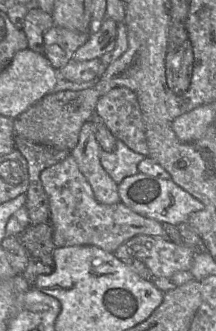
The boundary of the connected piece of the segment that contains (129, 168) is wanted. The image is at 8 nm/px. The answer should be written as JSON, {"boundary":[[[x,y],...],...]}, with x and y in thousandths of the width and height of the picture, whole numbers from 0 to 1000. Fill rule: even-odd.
{"boundary":[[[537,423],[523,456],[491,459],[463,447],[463,489],[486,517],[537,556],[574,538],[634,526],[648,468],[597,450],[565,426]]]}

